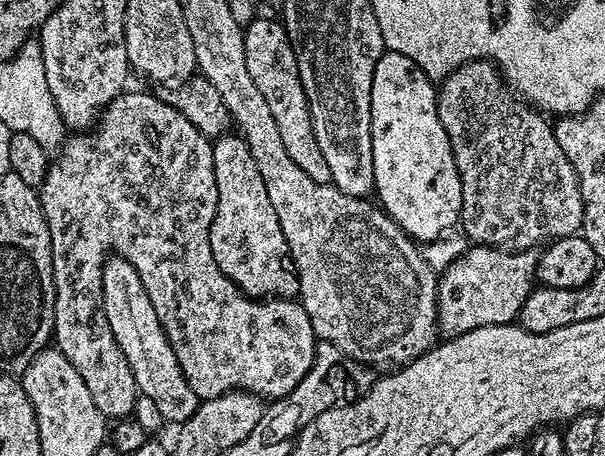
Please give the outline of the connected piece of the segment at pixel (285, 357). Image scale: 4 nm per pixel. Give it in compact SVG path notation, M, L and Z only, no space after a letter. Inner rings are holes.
M126 90L112 99L95 128L86 133L73 133L65 139L56 152L55 158L47 169L47 177L39 188L41 208L47 221L47 229L51 233L51 265L53 266L53 280L55 281L55 321L53 322L52 342L58 351L75 365L75 373L83 377L83 385L87 385L95 405L99 405L99 413L105 415L106 420L116 421L133 414L133 406L139 394L135 385L135 373L131 373L131 365L127 365L127 357L123 357L123 349L115 345L115 337L111 337L111 325L107 325L107 317L103 309L103 269L105 260L110 254L122 255L139 273L139 281L143 281L143 289L147 289L147 297L151 297L151 305L155 305L155 313L165 330L167 341L171 349L175 349L175 357L179 357L179 365L191 385L195 389L198 400L214 399L228 391L249 391L252 395L261 396L262 400L272 401L284 399L307 377L313 359L317 356L318 337L313 332L311 317L307 317L307 309L297 299L250 299L244 295L235 284L228 279L215 265L215 257L211 257L211 221L215 221L217 208L217 190L215 189L215 165L213 164L213 145L210 136L204 135L182 111L177 110L172 102L156 99L145 91Z

